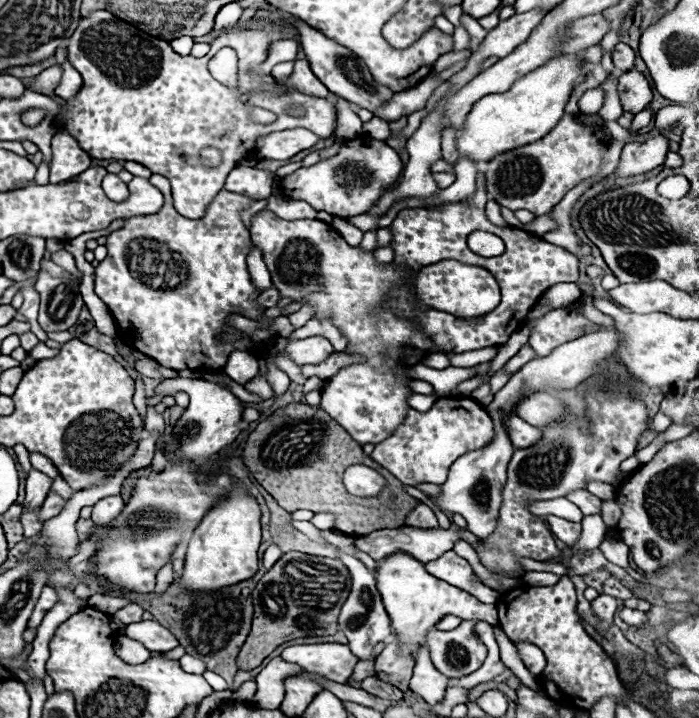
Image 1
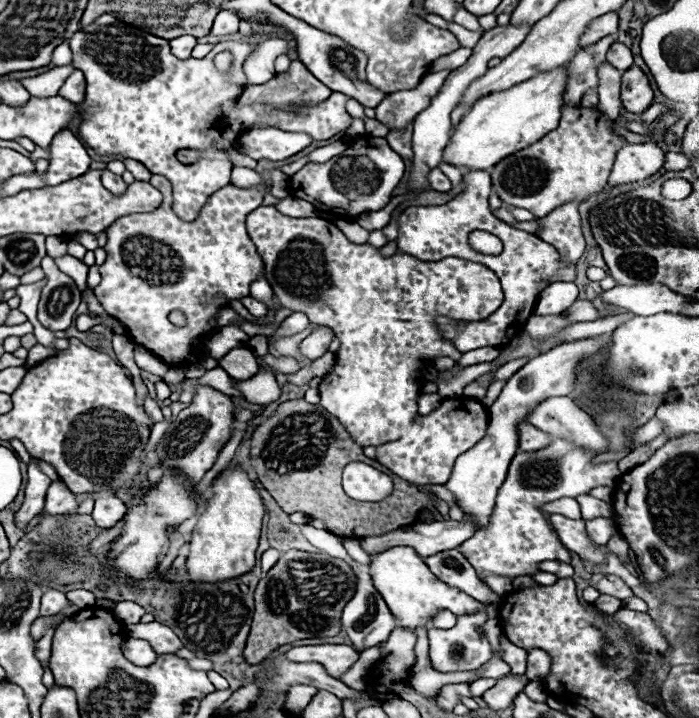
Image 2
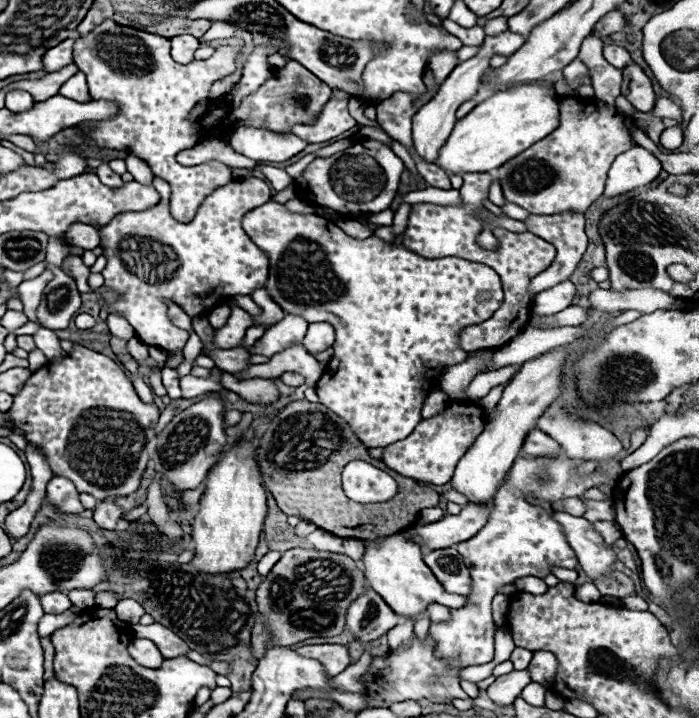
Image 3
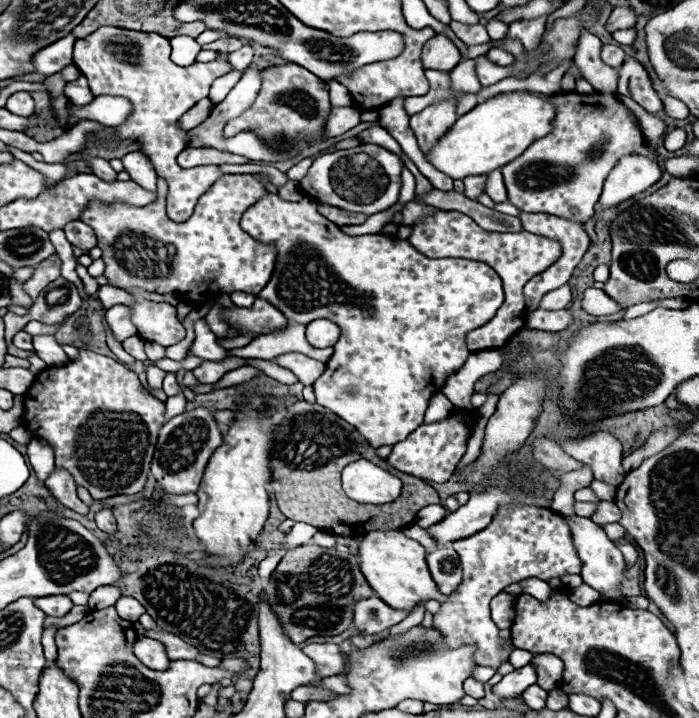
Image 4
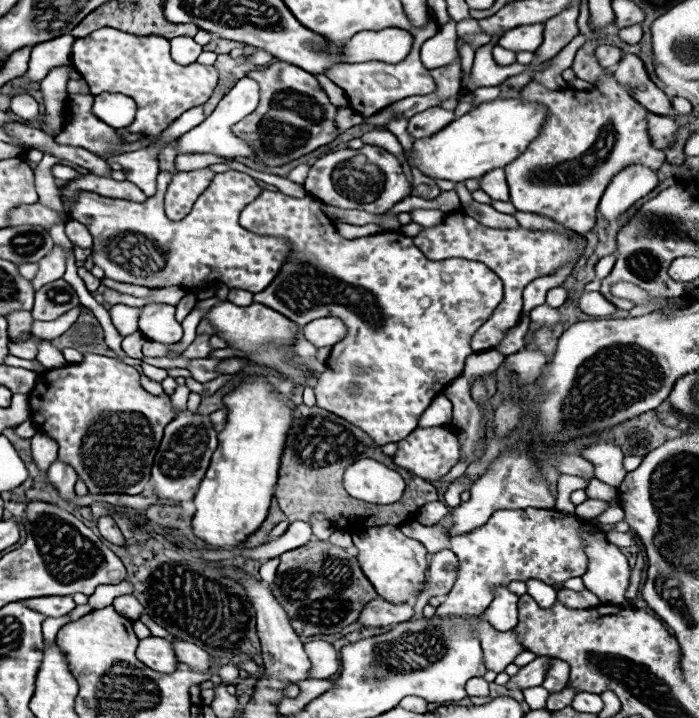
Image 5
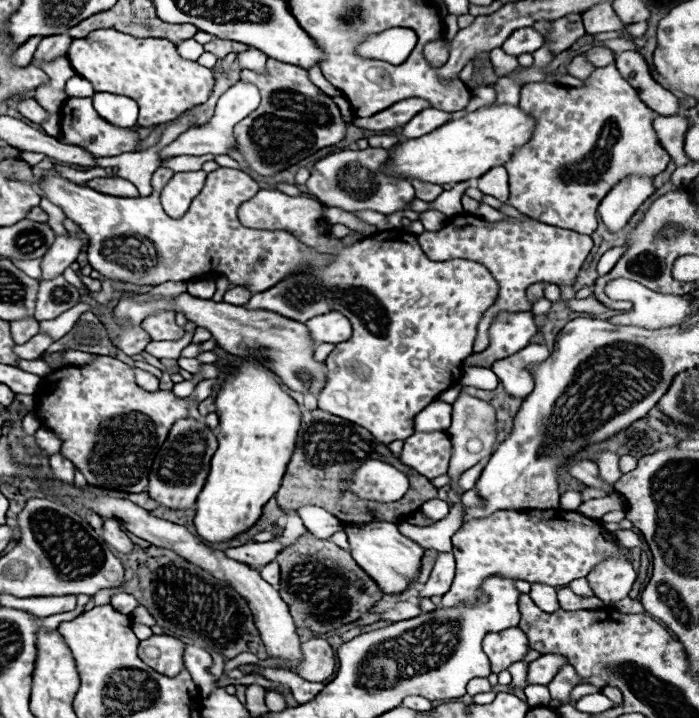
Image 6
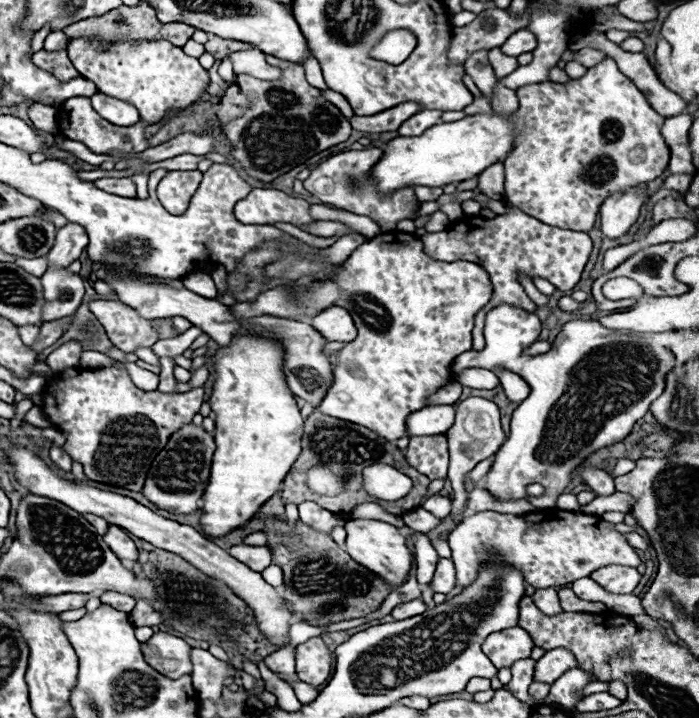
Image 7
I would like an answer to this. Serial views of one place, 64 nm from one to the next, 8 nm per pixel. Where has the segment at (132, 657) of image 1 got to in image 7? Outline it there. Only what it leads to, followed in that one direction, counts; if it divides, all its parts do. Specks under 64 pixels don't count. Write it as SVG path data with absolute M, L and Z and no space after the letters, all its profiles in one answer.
M158 632L142 644L142 654L154 670L168 678L180 678L192 672L190 646L178 636Z

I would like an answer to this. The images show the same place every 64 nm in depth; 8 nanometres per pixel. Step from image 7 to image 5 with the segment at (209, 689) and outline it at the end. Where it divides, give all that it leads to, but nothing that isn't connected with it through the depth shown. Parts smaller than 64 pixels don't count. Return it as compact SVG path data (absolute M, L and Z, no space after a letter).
M172 638L172 646L174 646L174 654L176 654L178 662L188 662L188 666L192 666L194 670L208 670L210 668L210 664L208 664L210 656L202 648L198 648L190 642L178 640L178 638Z

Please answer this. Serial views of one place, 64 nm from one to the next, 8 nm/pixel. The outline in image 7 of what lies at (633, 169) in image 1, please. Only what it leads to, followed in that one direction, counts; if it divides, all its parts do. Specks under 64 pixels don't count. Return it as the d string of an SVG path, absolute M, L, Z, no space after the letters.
M644 184L630 186L626 190L608 196L600 206L600 216L602 216L600 228L604 236L608 238L624 236L630 230L630 226L638 220L640 208L648 196L650 194Z

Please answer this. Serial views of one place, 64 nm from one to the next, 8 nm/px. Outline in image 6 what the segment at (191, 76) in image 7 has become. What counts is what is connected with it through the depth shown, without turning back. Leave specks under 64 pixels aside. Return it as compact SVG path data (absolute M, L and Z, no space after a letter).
M102 28L86 38L72 40L68 60L74 70L92 82L94 92L110 92L128 96L138 102L140 116L136 128L152 128L166 124L186 110L208 100L214 88L214 72L198 62L182 60L164 38L134 38L112 28Z

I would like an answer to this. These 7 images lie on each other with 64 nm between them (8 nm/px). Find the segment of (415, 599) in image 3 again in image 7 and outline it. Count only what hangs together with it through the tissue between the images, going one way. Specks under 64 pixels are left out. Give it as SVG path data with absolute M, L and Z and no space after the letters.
M348 520L344 524L348 538L346 538L346 552L362 566L372 570L380 576L388 586L400 588L412 570L414 552L408 548L406 538L398 532L396 526L382 522L382 520Z

